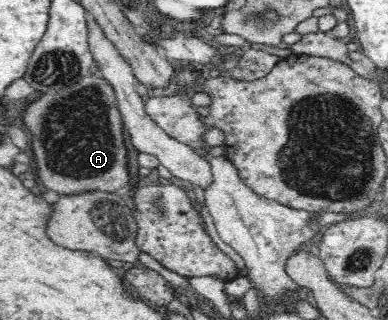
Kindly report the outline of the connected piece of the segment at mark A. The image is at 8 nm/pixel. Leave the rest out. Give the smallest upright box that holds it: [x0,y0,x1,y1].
[24,77,129,197]

